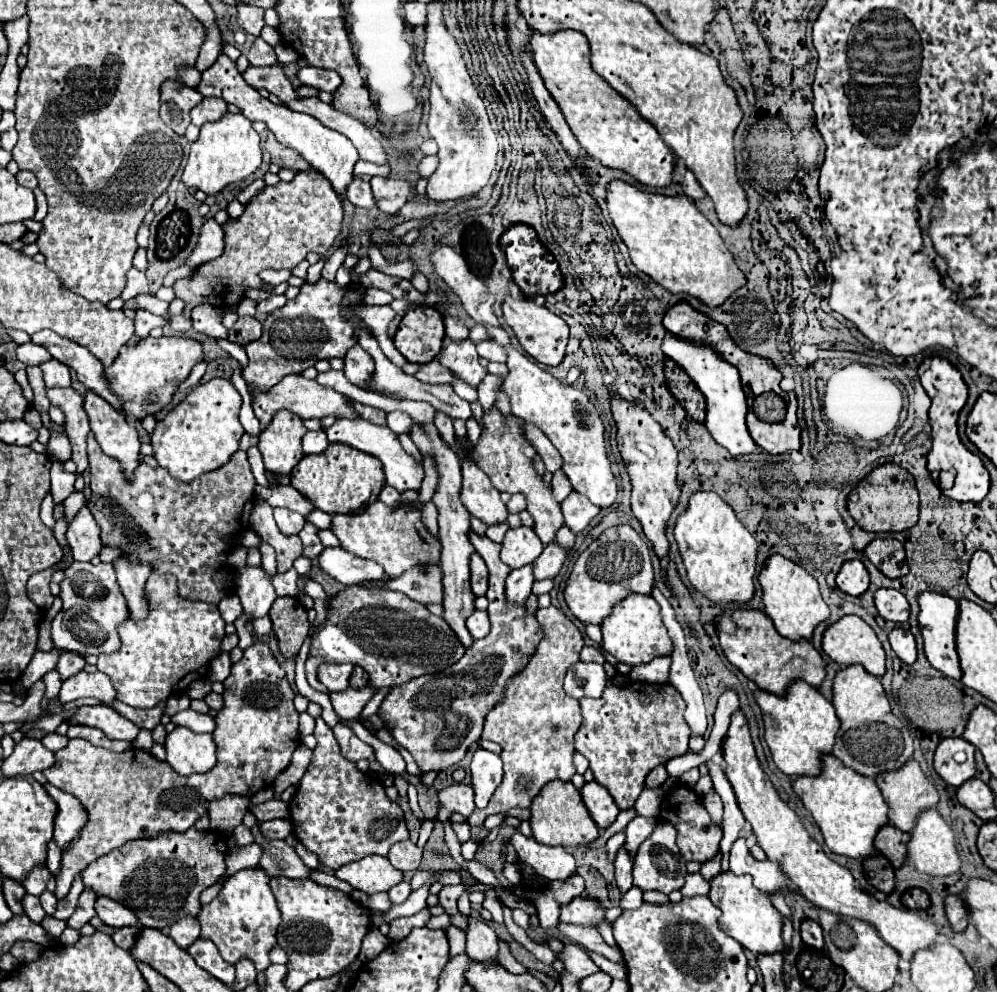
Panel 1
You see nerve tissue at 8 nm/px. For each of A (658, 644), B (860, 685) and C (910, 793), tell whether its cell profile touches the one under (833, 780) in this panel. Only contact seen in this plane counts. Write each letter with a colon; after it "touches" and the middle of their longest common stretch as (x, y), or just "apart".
A: apart
B: touches (849, 766)
C: touches (883, 799)

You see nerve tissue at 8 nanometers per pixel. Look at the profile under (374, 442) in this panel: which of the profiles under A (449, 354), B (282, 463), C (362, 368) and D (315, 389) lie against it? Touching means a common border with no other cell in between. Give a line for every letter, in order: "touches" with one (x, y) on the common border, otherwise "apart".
A: apart
B: apart
C: apart
D: touches (348, 418)

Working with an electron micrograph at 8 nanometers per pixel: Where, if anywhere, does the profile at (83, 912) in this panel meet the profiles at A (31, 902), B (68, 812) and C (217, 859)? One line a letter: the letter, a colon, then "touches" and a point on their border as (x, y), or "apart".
A: apart
B: apart
C: touches (91, 891)

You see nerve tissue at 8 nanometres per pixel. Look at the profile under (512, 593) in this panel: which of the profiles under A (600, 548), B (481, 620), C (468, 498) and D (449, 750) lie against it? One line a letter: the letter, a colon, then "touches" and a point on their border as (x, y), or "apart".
A: apart
B: apart
C: apart
D: touches (504, 594)

